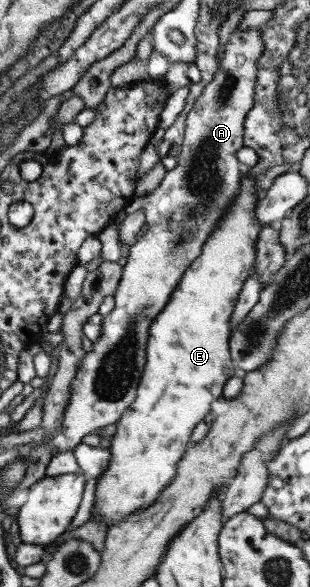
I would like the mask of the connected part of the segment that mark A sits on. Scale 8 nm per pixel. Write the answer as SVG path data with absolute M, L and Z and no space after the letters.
M265 26L252 27L244 30L236 29L232 33L227 44L225 57L221 62L220 69L213 81L206 86L201 97L196 101L195 107L192 109L191 113L189 113L189 119L187 121L187 135L185 135L185 143L183 144L183 151L180 162L177 164L177 168L167 172L161 185L153 193L144 196L143 198L137 196L136 200L133 201L131 210L143 209L146 212L148 218L146 225L148 229L139 241L139 244L131 247L130 256L126 261L124 261L124 277L121 281L121 285L119 285L117 295L115 295L117 307L113 313L105 316L105 330L103 338L99 342L94 343L93 351L90 351L85 355L83 365L81 365L81 369L79 369L79 373L77 373L77 379L73 381L73 389L71 389L73 390L73 397L71 397L71 403L69 403L69 407L67 407L67 413L65 413L65 421L63 423L63 425L65 425L64 434L67 437L70 449L76 449L79 444L82 444L83 439L85 439L85 435L91 435L91 433L103 431L103 429L105 429L105 427L109 427L109 425L117 425L125 415L125 412L127 412L128 409L131 409L132 405L136 403L140 393L141 381L143 381L145 369L147 369L150 338L152 337L152 328L157 317L160 317L160 315L165 311L165 308L167 308L169 303L171 303L173 294L175 294L177 289L180 288L181 281L186 277L189 269L192 269L192 266L196 264L202 256L204 256L205 245L208 244L211 237L220 227L220 224L227 218L227 215L229 215L230 212L229 210L231 210L233 205L238 201L238 198L244 189L243 180L245 178L246 167L241 163L241 159L239 159L239 151L246 146L246 124L248 123L249 112L253 111L253 108L256 107L257 84L260 81L261 71L260 61L263 59L263 56L265 56L266 51L268 51L268 46L267 43L265 43Z

